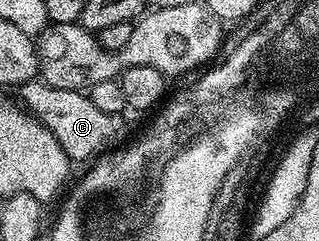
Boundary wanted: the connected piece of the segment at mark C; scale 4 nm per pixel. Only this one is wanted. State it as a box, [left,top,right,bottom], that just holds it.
[19,78,126,161]

